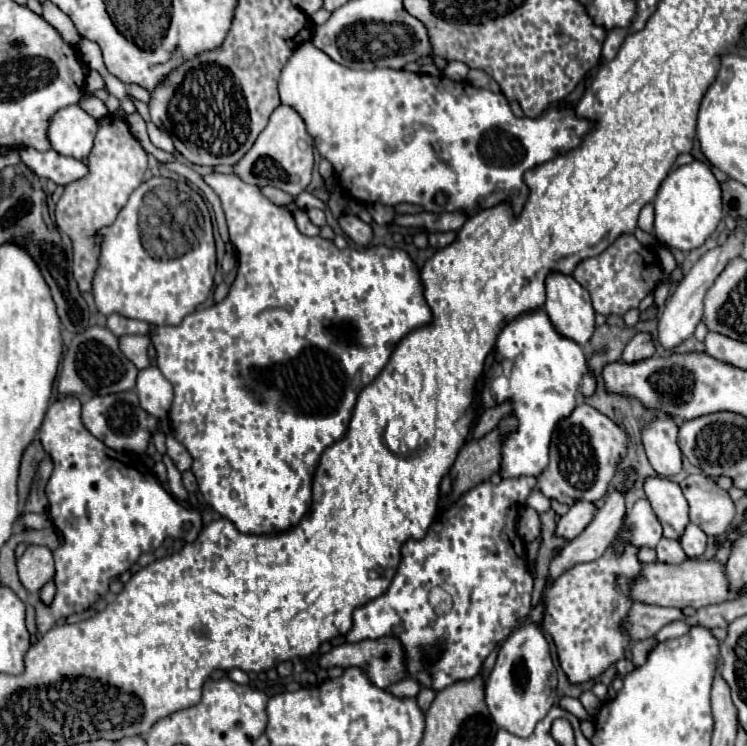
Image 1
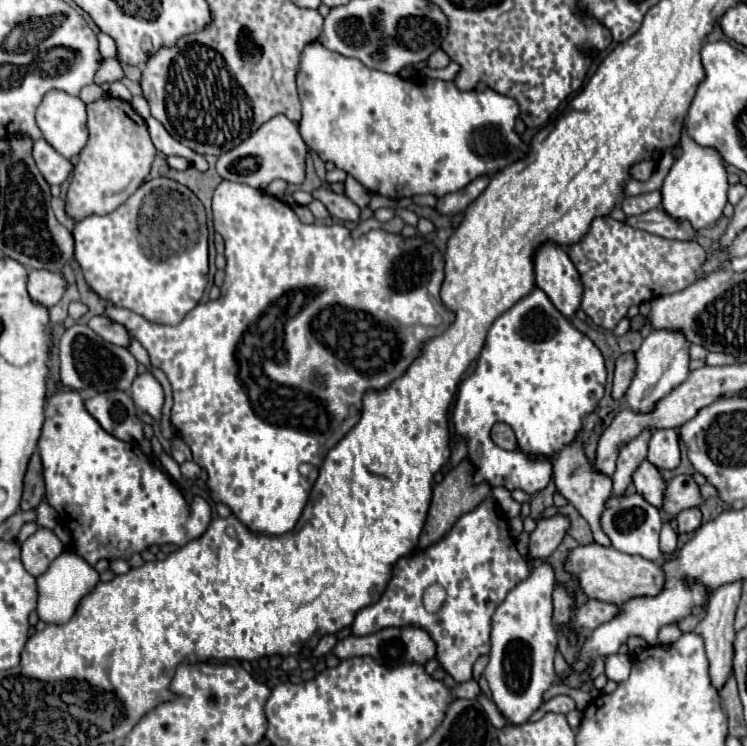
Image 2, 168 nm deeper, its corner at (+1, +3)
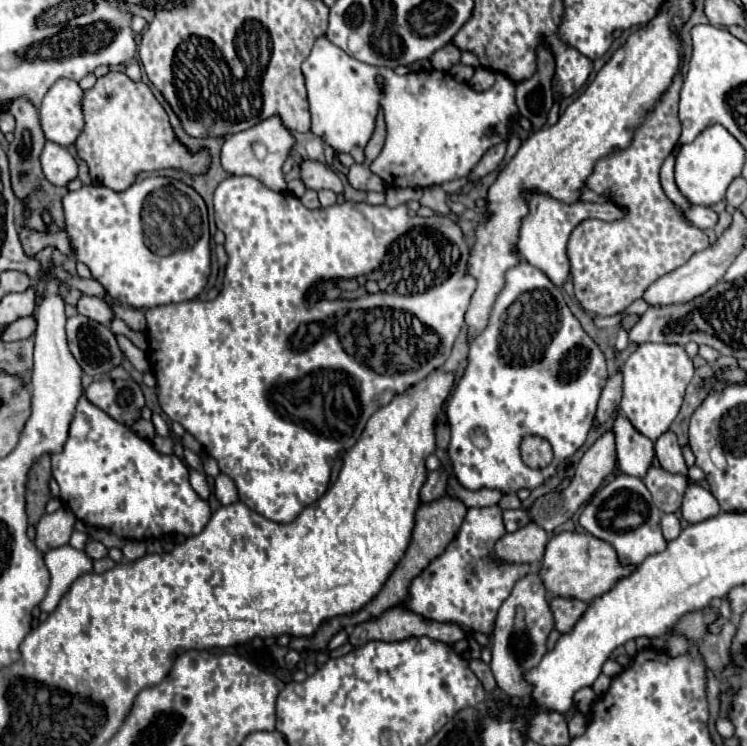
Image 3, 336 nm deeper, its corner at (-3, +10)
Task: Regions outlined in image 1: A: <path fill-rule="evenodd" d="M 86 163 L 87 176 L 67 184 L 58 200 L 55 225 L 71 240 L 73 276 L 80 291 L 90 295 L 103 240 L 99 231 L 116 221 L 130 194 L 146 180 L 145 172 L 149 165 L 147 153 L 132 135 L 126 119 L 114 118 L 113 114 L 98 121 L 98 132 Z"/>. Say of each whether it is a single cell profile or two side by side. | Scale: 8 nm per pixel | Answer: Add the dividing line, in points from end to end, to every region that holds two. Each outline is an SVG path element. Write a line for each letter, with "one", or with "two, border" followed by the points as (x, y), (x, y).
A: one

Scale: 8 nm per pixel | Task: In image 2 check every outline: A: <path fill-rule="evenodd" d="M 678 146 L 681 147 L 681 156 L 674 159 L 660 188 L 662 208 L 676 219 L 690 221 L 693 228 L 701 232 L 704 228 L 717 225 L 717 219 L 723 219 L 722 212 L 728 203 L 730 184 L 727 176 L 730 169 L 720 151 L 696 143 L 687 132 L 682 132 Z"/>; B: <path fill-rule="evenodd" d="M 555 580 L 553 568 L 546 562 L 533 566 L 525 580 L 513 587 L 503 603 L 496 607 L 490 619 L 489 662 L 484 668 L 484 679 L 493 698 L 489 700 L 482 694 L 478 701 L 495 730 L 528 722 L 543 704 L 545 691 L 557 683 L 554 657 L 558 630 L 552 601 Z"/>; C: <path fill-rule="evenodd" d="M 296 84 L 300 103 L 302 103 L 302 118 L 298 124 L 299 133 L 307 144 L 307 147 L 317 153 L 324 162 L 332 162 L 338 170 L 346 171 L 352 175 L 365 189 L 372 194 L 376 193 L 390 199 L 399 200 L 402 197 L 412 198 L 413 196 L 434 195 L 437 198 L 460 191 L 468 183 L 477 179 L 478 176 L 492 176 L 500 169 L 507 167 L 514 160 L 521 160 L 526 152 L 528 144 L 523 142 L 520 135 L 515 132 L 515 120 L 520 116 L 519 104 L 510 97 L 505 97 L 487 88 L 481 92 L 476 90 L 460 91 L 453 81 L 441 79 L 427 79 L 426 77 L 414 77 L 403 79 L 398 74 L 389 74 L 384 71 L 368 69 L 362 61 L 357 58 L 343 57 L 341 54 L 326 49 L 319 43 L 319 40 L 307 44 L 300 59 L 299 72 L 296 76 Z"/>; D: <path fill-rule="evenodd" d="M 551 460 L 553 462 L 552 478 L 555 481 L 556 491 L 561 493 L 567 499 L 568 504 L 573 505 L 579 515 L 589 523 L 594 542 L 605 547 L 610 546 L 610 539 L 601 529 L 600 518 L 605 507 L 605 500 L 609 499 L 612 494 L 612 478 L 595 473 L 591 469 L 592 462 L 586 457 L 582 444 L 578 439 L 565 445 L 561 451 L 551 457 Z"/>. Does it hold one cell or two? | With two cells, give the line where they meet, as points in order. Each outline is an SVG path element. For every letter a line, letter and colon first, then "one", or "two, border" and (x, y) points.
A: one
B: two, border (492, 700), (497, 710), (509, 724)
C: one
D: one

